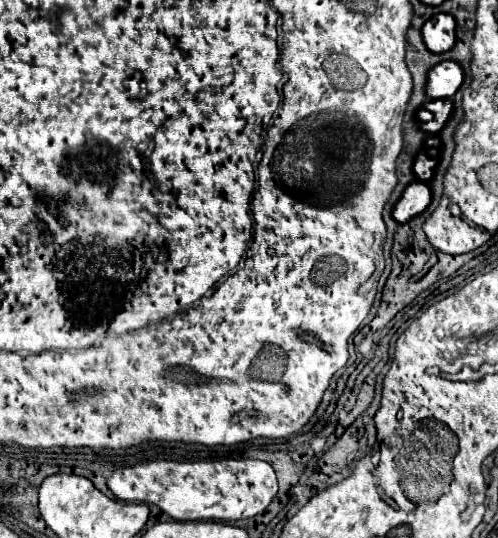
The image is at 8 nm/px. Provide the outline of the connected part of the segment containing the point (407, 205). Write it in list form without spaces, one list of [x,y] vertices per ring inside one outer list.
[[[413,182],[403,192],[401,200],[393,210],[393,218],[397,222],[407,222],[413,216],[421,214],[431,204],[431,188],[425,182]]]

